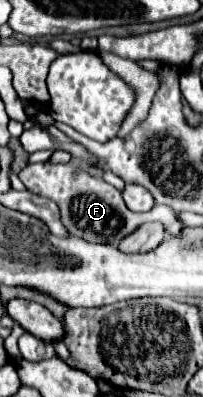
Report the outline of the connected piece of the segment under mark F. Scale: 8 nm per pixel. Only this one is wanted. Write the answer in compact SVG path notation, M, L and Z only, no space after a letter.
M48 162L28 164L18 176L30 192L54 200L60 206L62 224L68 228L72 236L82 238L82 240L116 246L122 240L122 236L128 236L130 232L134 232L134 228L140 228L146 222L164 224L166 236L176 236L184 228L176 212L166 206L154 206L146 214L130 212L122 200L122 194L114 186L106 184L98 176L92 176L80 164L48 164Z

